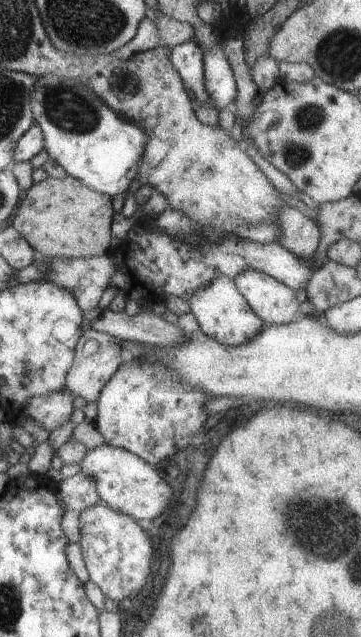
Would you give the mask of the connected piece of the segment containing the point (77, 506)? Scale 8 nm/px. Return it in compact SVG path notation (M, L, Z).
M79 472L74 476L62 479L56 485L58 499L65 511L81 513L99 502L100 496L96 490L93 478Z

